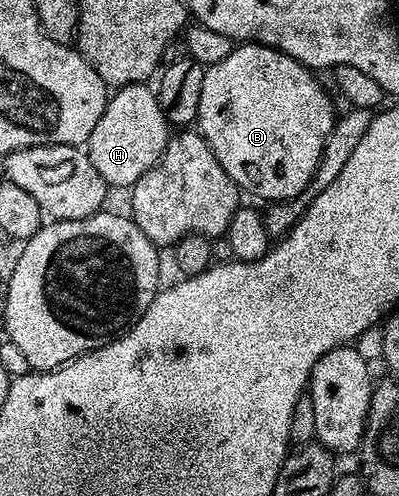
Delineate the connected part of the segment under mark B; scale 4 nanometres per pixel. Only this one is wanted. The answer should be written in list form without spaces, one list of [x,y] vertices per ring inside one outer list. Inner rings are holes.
[[[252,42],[238,43],[223,62],[205,68],[195,128],[242,193],[250,192],[264,202],[284,202],[298,199],[308,189],[335,119],[324,86],[313,76],[316,75],[295,58]]]

